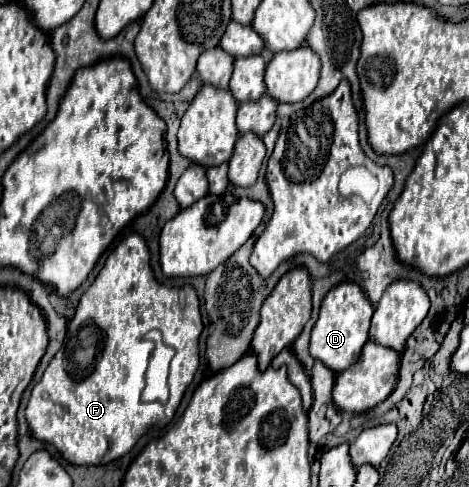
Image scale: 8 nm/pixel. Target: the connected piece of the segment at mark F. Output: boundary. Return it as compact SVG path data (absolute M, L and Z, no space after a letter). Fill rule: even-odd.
M139 233L129 235L109 253L97 279L83 293L77 313L69 321L65 345L51 359L41 381L31 391L25 417L33 437L55 445L61 457L73 465L105 465L109 461L123 457L125 453L131 451L131 447L149 427L165 427L173 419L175 409L199 365L197 339L201 331L203 323L195 289L189 285L177 289L157 283L149 265L149 249L145 245L145 239ZM151 329L161 329L163 341L175 349L169 379L171 395L165 405L141 401L141 391L145 387L147 357L151 355L149 341L143 341L143 337Z

